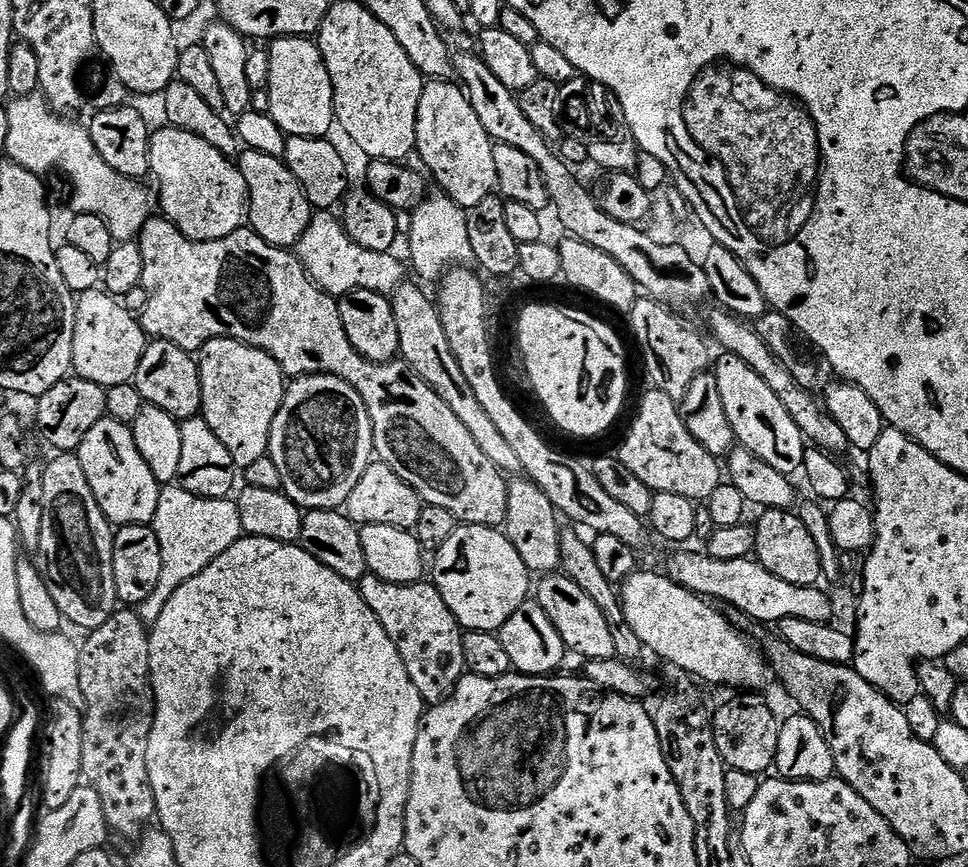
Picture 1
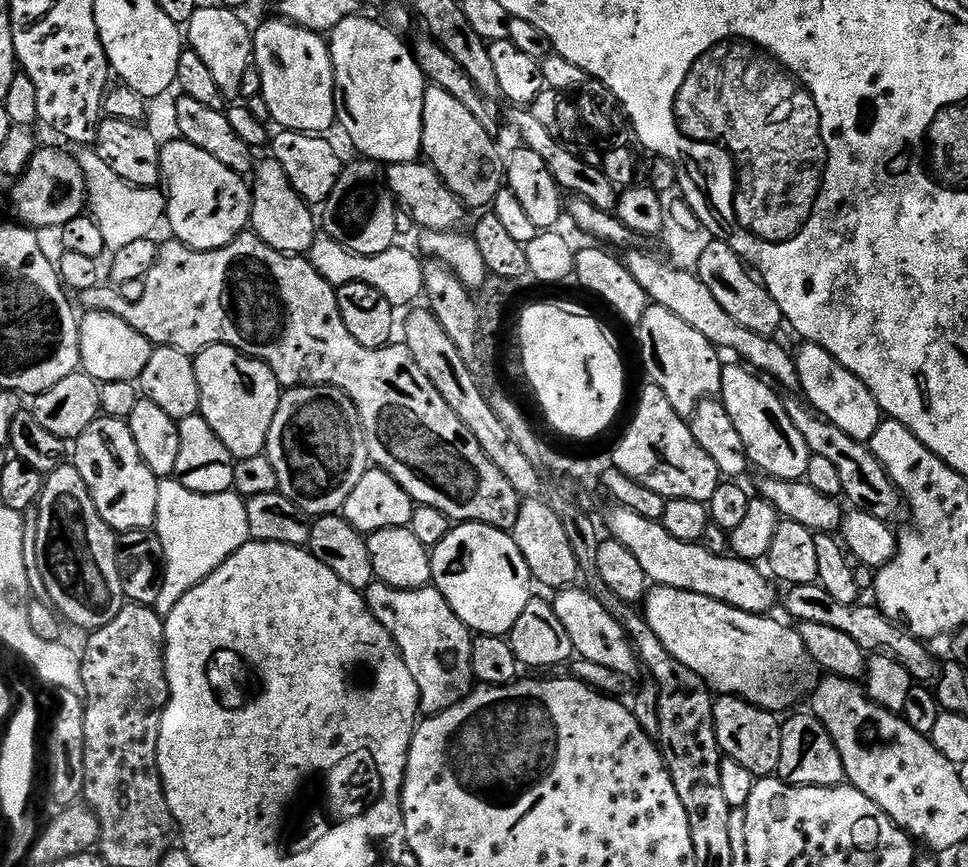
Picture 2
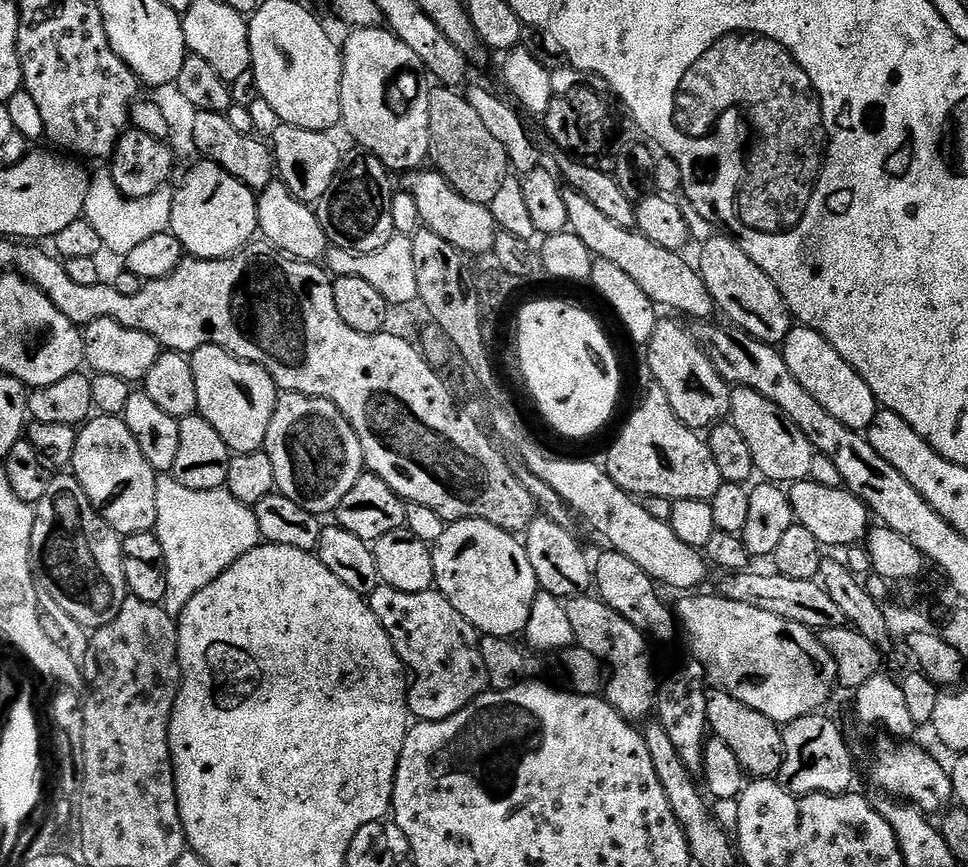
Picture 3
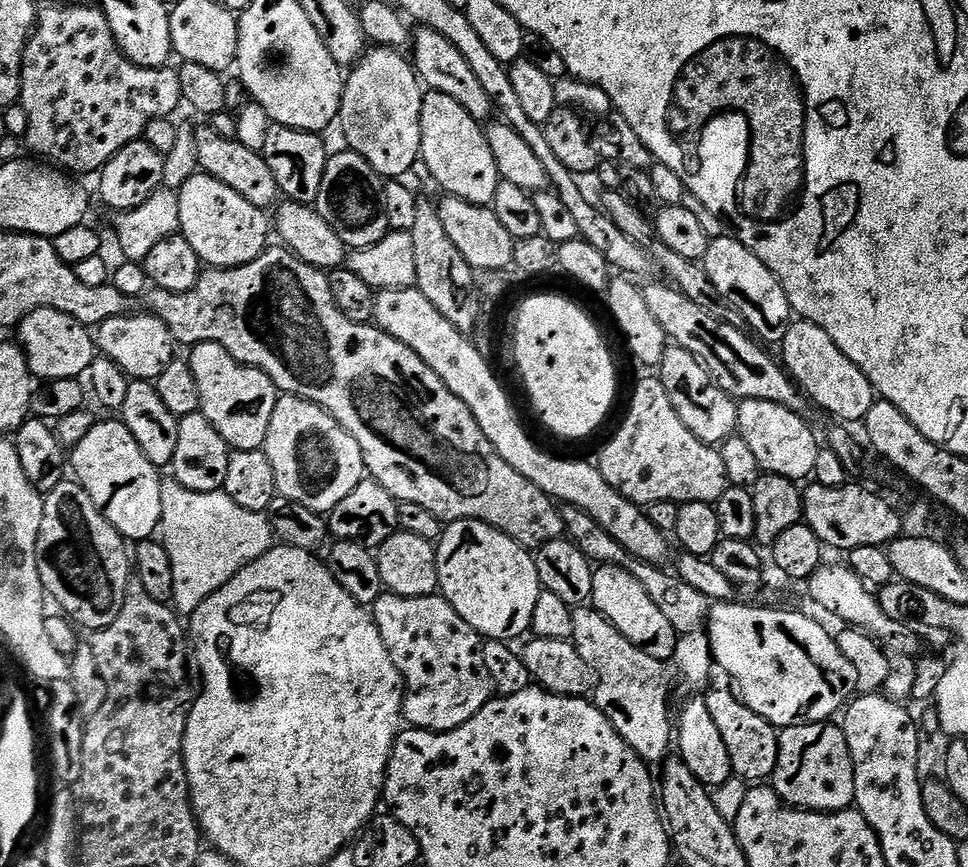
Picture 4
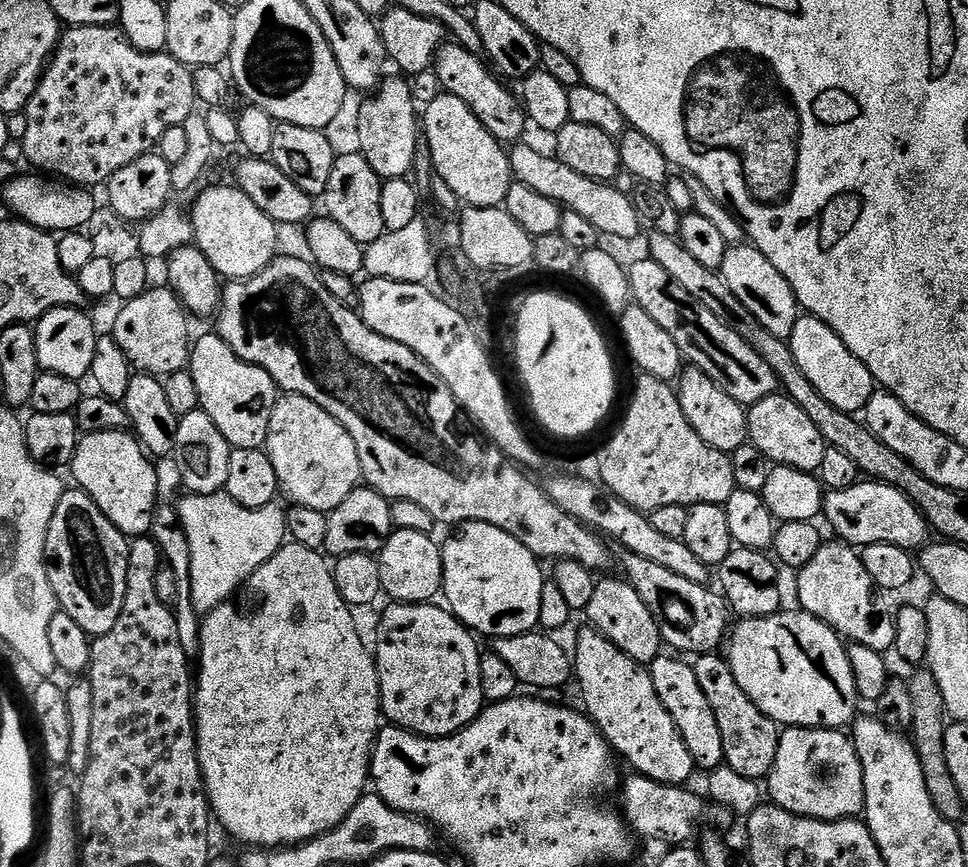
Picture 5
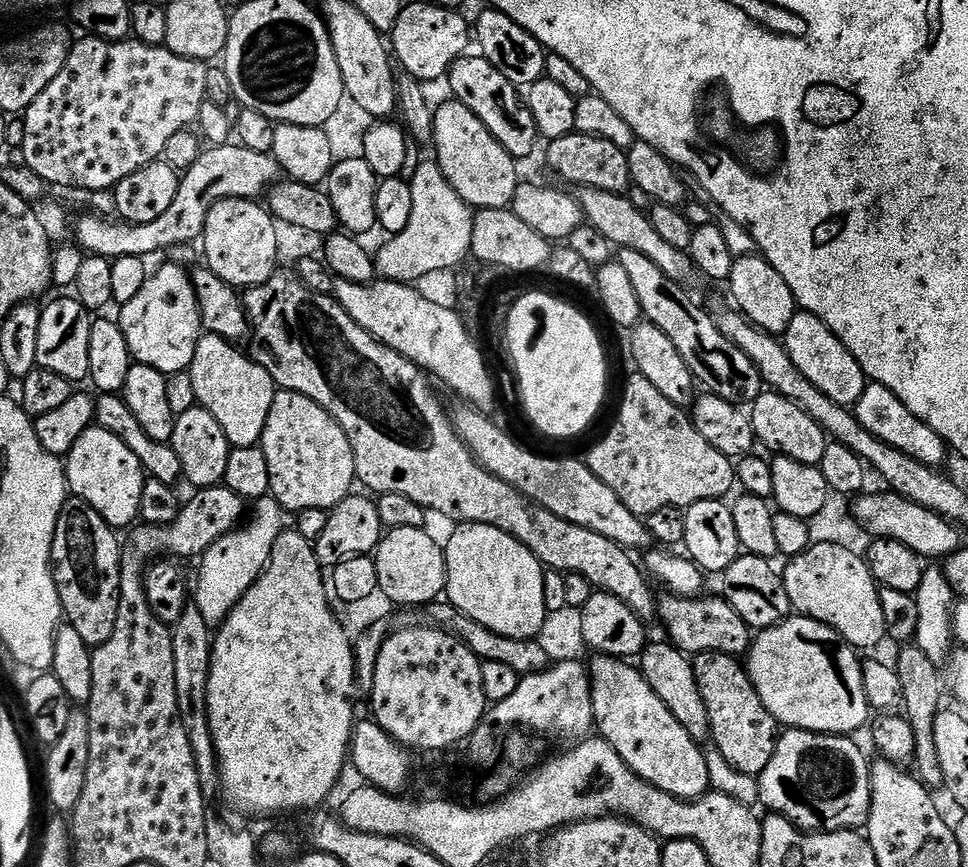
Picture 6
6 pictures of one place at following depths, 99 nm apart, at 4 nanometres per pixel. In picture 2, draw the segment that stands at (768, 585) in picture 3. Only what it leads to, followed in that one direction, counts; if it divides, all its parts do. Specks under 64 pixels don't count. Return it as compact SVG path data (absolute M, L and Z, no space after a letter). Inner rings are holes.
M818 582L815 584L793 584L787 589L788 593L783 593L782 608L793 616L796 622L819 622L822 626L834 626L834 630L842 630L846 634L850 634L850 638L854 638L854 642L858 642L858 646L864 648L865 653L876 654L880 653L885 656L890 656L892 659L899 662L903 668L908 669L909 676L916 682L935 681L942 671L941 661L936 661L936 656L927 648L925 641L919 636L913 636L908 631L907 627L901 626L895 620L889 620L879 607L873 606L871 603L854 603L847 604L846 602L838 602L838 598L834 598L834 594L830 594Z

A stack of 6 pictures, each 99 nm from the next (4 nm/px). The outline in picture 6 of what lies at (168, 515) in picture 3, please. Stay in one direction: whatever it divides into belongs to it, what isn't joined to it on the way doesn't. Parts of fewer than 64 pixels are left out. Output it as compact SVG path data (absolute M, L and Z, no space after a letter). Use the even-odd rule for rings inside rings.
M271 494L255 501L253 508L256 509L253 512L251 509L248 528L246 524L218 538L218 542L214 542L214 546L210 546L210 550L199 557L200 573L196 576L194 605L201 611L208 625L219 626L227 620L240 599L248 593L250 585L255 584L272 561L274 542L278 542L278 538L286 530L284 507Z

